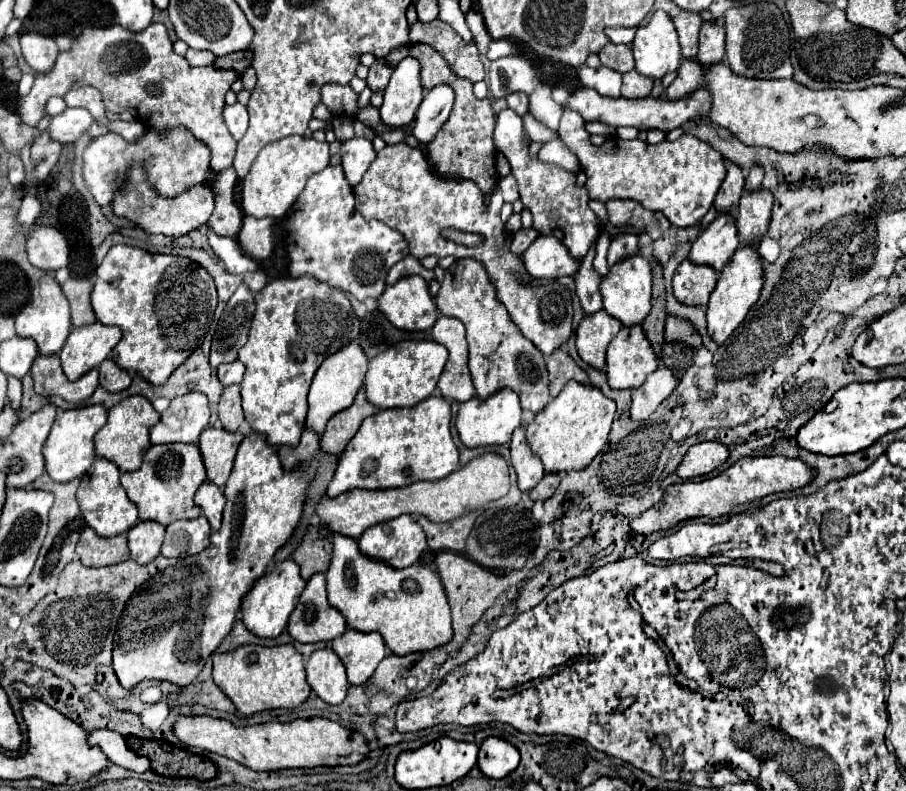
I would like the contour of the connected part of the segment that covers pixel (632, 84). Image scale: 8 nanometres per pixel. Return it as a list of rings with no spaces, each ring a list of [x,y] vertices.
[[[638,71],[624,73],[622,97],[626,97],[626,99],[642,99],[642,97],[650,97],[650,91],[652,91],[652,79],[640,75]]]

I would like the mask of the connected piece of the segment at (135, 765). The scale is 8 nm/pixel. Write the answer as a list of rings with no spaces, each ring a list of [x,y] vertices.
[[[98,729],[92,731],[88,735],[88,743],[90,745],[98,745],[102,749],[102,753],[114,763],[120,765],[124,769],[136,771],[136,773],[146,773],[150,771],[150,761],[146,757],[136,755],[128,745],[126,739],[116,733],[116,731],[108,731],[108,729]]]

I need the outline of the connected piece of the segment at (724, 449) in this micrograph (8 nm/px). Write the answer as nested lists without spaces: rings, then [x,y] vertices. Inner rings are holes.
[[[718,441],[696,443],[688,449],[676,475],[682,479],[700,477],[700,475],[706,475],[706,473],[718,469],[726,459],[728,459],[728,445],[722,445]]]

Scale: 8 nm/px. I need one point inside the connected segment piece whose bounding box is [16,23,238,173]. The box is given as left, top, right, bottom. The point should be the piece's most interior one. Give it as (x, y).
(136, 72)

